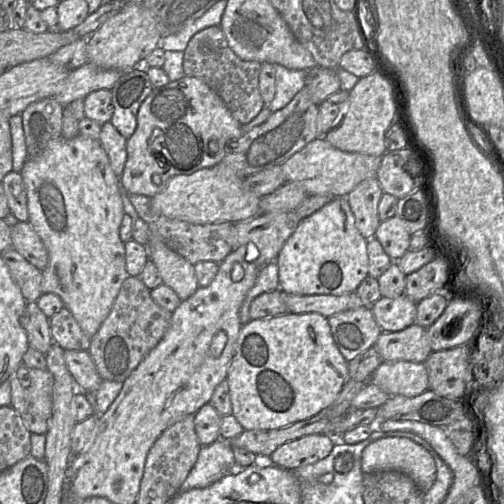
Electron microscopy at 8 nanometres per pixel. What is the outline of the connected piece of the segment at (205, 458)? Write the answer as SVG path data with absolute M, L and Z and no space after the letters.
M223 438L201 446L197 461L182 483L179 492L205 488L237 467L231 443Z

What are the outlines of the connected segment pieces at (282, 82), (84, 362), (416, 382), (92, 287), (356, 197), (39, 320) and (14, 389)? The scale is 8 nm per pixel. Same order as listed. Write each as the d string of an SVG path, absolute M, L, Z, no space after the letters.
M273 64L276 79L276 91L268 107L272 113L285 107L309 81L309 69L289 69L280 64Z
M65 350L64 359L78 391L83 391L85 394L94 394L103 379L98 374L89 352Z
M384 361L368 382L377 385L390 396L414 397L429 389L427 369L420 362Z
M81 134L72 139L66 139L63 136L60 136L50 140L45 149L38 156L30 157L26 160L20 173L27 191L27 206L29 213L28 222L42 239L49 254L48 265L44 270L42 270L42 292L43 294L57 294L62 299L65 308L72 313L82 331L92 338L100 328L103 321L109 315L123 282L129 277L126 270L125 243L120 238L120 225L123 220L123 216L125 215L121 195L120 178L114 173L110 165L109 158L100 143L100 139L95 140Z
M377 177L360 182L347 194L348 202L355 217L355 226L364 238L374 238L380 224L378 204L383 189Z
M27 302L21 324L27 332L29 346L46 355L54 341L51 336L50 321L36 302Z
M22 363L7 380L11 385L10 406L19 413L30 433L45 435L52 416L52 374Z

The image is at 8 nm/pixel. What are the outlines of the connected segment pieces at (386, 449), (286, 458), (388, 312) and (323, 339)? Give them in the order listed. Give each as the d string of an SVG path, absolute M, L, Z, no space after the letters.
M385 437L371 442L362 452L361 469L363 473L400 471L408 475L422 492L427 492L436 479L431 454L405 437Z
M309 434L283 443L267 457L273 464L294 471L328 456L335 440L328 434Z
M406 294L396 298L380 297L371 305L371 310L383 332L396 332L415 324L417 302Z
M292 312L244 324L226 377L232 415L244 430L278 429L306 420L331 405L348 379L348 362L335 344L328 318Z

